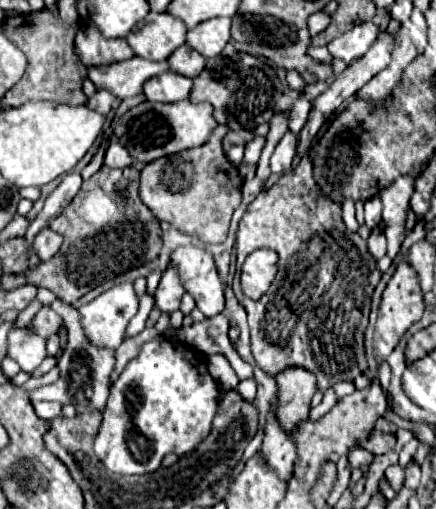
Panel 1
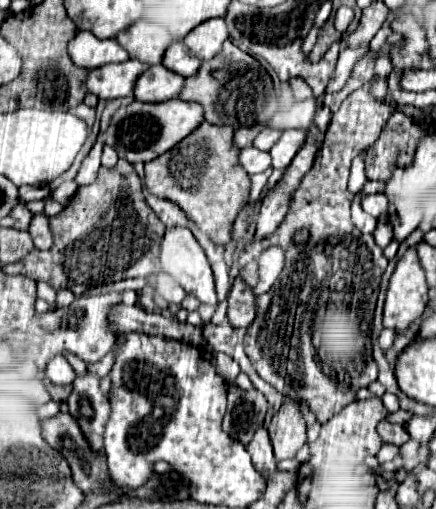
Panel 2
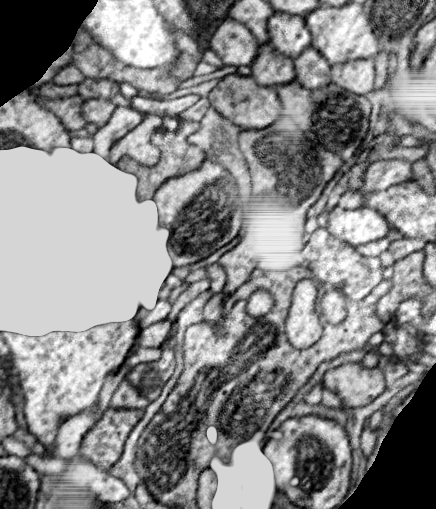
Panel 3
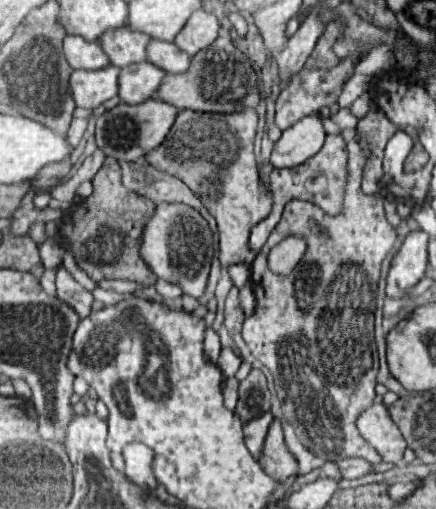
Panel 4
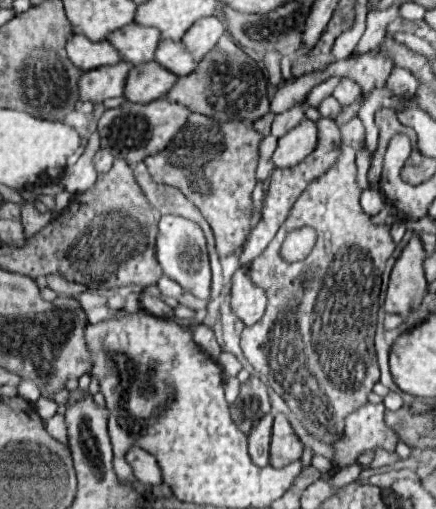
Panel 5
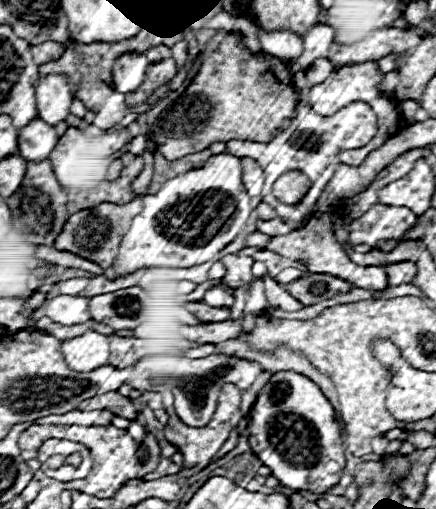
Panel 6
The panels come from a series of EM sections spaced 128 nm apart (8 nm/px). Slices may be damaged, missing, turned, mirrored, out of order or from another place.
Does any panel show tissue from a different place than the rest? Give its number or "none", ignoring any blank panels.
none

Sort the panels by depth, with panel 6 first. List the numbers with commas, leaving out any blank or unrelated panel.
6, 3, 4, 5, 2, 1

